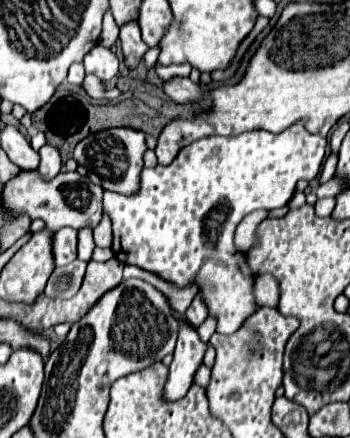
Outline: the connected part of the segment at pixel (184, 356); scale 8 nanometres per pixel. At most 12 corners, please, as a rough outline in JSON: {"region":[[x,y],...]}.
{"region":[[183,317],[161,399],[179,401],[193,385],[207,345]]}

